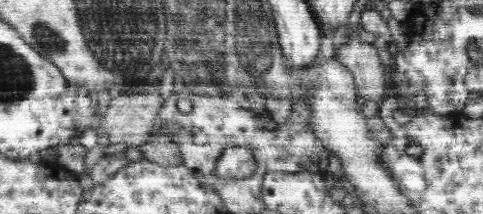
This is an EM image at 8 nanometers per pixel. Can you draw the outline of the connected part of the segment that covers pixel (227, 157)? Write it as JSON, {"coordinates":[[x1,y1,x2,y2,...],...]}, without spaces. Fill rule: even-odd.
{"coordinates":[[229,147,228,150,217,159,216,179,249,179,256,170,256,159,245,147]]}

